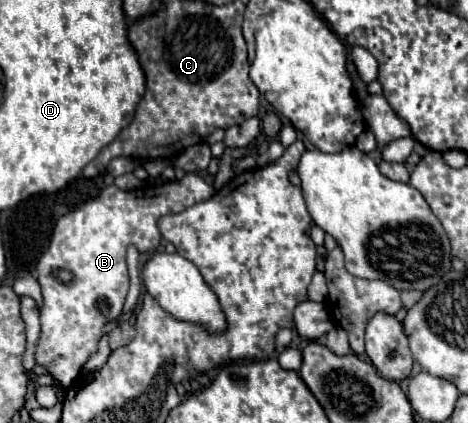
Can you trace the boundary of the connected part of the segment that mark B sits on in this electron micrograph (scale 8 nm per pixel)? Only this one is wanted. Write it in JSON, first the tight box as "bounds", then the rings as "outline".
{"bounds":[35,175,215,387],"outline":[[[185,175],[179,181],[165,183],[161,191],[121,191],[111,185],[105,187],[93,201],[85,203],[81,209],[63,215],[53,231],[51,245],[37,263],[37,281],[43,291],[43,307],[39,309],[41,317],[41,337],[35,349],[35,361],[41,367],[47,367],[51,377],[69,387],[77,377],[79,369],[89,361],[97,351],[97,345],[103,337],[103,327],[121,317],[123,301],[129,291],[129,271],[125,263],[125,251],[129,245],[137,245],[139,251],[149,251],[149,247],[159,247],[161,231],[159,219],[171,213],[181,213],[187,207],[211,199],[215,189],[207,185],[199,175]]]}

